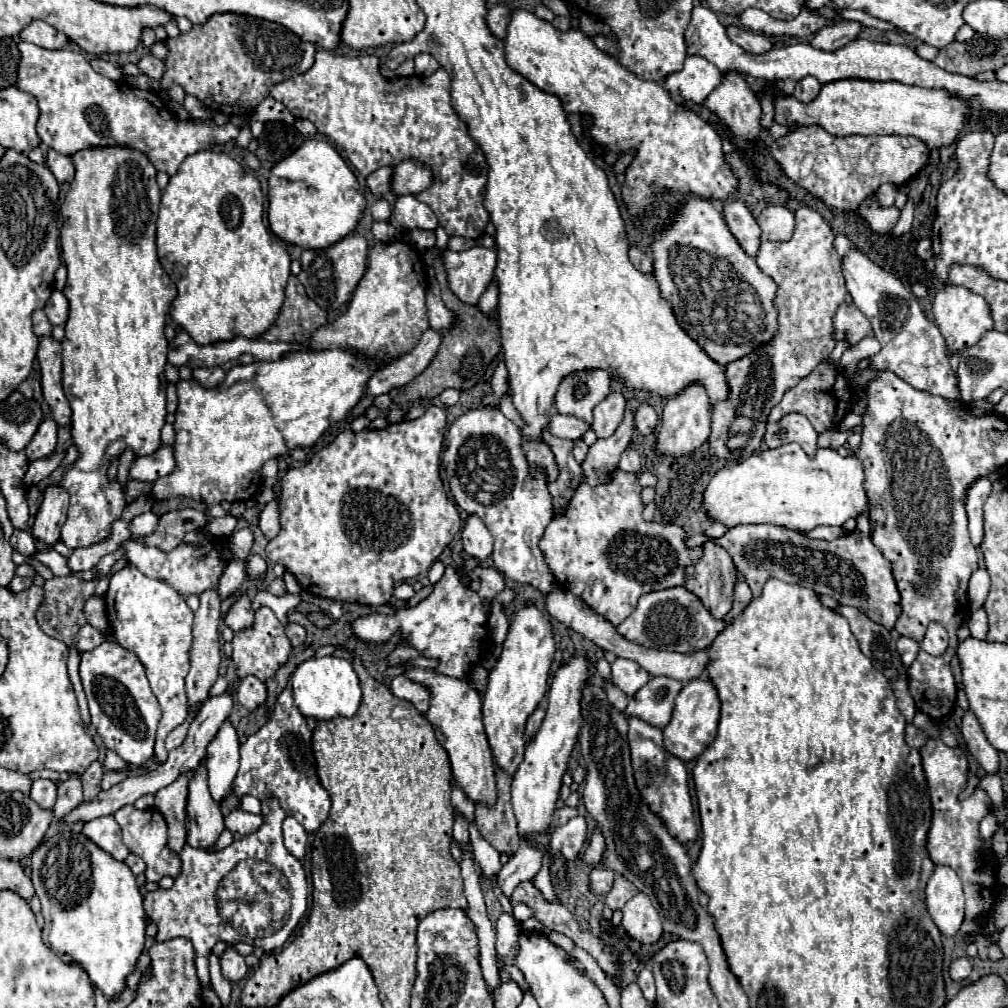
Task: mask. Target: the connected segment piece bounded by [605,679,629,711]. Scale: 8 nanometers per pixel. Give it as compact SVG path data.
M607 679L605 681L605 693L607 693L607 697L609 697L609 701L611 701L611 705L615 707L615 709L619 709L619 711L623 711L625 707L627 707L627 703L629 703L629 697L611 681L611 679Z

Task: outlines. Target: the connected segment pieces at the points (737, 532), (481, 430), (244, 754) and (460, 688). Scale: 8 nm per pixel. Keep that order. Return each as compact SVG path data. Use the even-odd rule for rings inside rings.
M735 525L723 537L715 539L715 543L725 547L735 567L745 573L753 597L761 593L769 577L777 577L785 583L811 587L821 595L837 599L841 605L857 607L887 631L895 627L901 615L901 599L891 575L891 563L871 543L869 535L851 533L835 541L817 541L779 525Z
M473 409L449 427L443 467L457 505L465 513L477 515L491 531L495 539L491 555L495 569L515 583L529 583L543 595L549 595L557 589L557 581L545 561L539 541L553 519L553 505L547 485L527 475L527 459L521 443L523 437L519 435L519 427L499 409Z
M287 685L277 697L269 721L241 745L241 765L233 781L233 791L237 797L249 793L257 799L275 795L283 811L295 817L309 833L317 831L327 819L331 799L317 779L315 757L311 751L311 731L293 701L291 685Z
M405 667L403 675L431 693L431 707L427 711L427 719L435 729L437 741L447 751L453 779L467 793L471 801L475 799L495 799L495 759L491 747L487 743L487 735L481 721L481 697L479 693L465 681L437 673L435 669L421 667Z

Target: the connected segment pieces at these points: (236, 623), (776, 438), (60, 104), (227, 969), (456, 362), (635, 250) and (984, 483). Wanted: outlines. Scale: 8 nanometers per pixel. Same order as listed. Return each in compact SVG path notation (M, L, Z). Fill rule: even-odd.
M241 595L227 611L225 615L225 625L231 627L233 631L239 631L243 627L249 627L253 623L253 609L251 601L247 595Z
M789 413L777 423L767 423L765 443L767 447L781 447L785 443L799 443L807 455L815 455L817 451L817 431L809 423L805 415Z
M19 41L19 51L21 51L21 63L19 63L19 73L17 73L17 87L25 93L31 93L37 103L39 103L39 123L37 123L37 133L41 141L55 149L61 155L75 155L77 151L83 149L93 149L93 147L131 147L147 155L147 159L153 163L157 171L167 173L169 177L177 173L181 161L189 155L195 155L199 151L213 149L215 145L225 145L227 141L233 141L239 133L239 129L231 123L217 125L215 121L205 121L205 123L193 123L193 121L181 121L173 117L167 107L163 105L161 97L143 91L143 89L133 89L127 83L115 83L99 73L93 71L89 61L79 53L71 49L61 49L61 51L49 51L43 47L37 47L27 41Z
M227 947L225 955L221 957L221 971L229 983L237 983L237 981L245 979L245 975L247 975L245 959L233 947Z
M433 249L425 253L425 261L429 261L429 265L433 265L435 273L437 273L437 281L441 285L441 293L443 299L447 299L447 307L453 311L455 315L455 323L449 329L449 333L443 337L443 343L435 355L435 359L429 363L429 367L415 377L411 383L393 389L389 395L393 399L395 405L403 407L409 405L413 401L421 401L421 399L433 399L437 395L441 395L445 389L449 387L457 387L457 389L471 389L473 385L479 383L479 379L485 375L489 363L497 357L497 353L501 351L501 341L499 341L499 325L497 319L489 319L487 315L483 315L477 307L467 305L463 301L459 301L459 297L449 289L447 283L447 271L443 267L443 255L441 251Z
M631 247L631 249L629 249L629 259L631 259L631 263L633 263L639 271L643 271L643 273L651 273L651 271L653 271L651 259L647 257L647 253L645 253L641 247Z
M979 477L965 495L965 507L969 517L969 533L973 545L979 545L983 539L983 505L987 501L987 495L991 493L991 481L989 477Z

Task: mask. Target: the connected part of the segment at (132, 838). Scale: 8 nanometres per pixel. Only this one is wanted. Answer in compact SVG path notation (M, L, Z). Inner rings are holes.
M127 805L115 813L115 821L121 825L123 843L127 845L127 849L145 861L147 881L159 881L165 875L171 875L171 877L179 875L181 871L179 855L171 855L171 851L167 851L167 823L159 815L159 811L155 809L137 811L133 805Z

